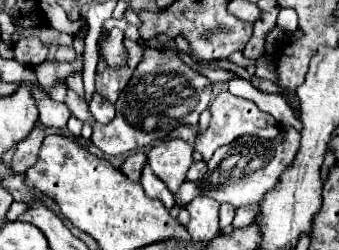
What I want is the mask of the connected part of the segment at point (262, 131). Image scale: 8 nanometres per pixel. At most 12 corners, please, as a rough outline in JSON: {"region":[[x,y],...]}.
{"region":[[218,94],[194,140],[204,162],[244,134],[276,138],[280,124],[252,100]]}

